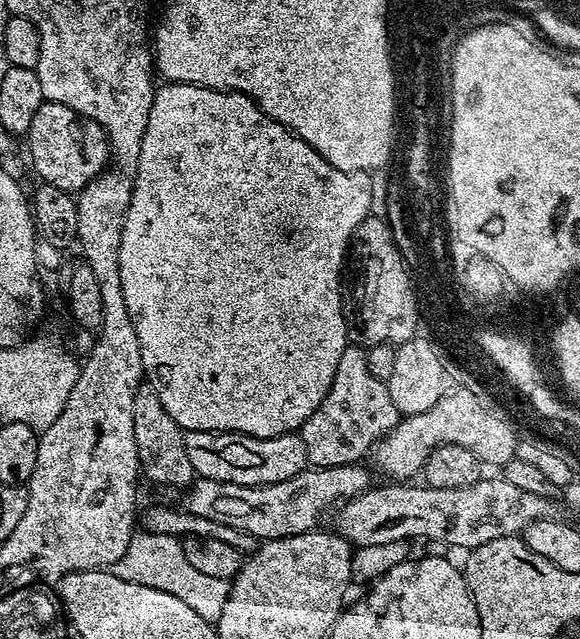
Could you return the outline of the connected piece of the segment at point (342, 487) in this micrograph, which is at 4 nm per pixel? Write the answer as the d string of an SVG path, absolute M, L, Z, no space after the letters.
M361 463L336 465L326 469L307 467L302 473L283 483L270 485L240 485L197 477L192 482L183 505L202 519L212 519L227 527L239 527L239 531L247 531L259 539L270 541L280 537L294 537L300 533L314 532L320 526L317 524L320 523L321 516L329 508L332 510L370 488L371 481L365 467Z

